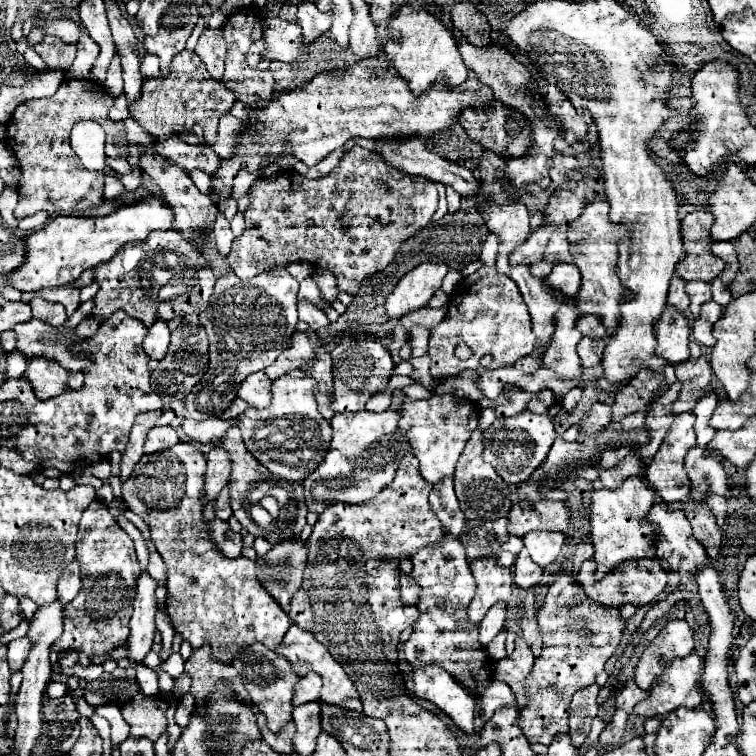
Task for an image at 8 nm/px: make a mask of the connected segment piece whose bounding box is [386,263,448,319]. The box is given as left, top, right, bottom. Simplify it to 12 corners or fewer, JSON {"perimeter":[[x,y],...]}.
{"perimeter":[[422,263],[386,299],[388,317],[426,307],[446,265]]}

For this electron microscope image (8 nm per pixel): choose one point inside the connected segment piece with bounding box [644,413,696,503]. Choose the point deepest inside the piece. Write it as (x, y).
(665, 472)

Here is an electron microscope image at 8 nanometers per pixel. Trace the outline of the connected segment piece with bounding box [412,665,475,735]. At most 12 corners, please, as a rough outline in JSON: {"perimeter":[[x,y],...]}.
{"perimeter":[[438,665],[412,671],[414,695],[474,731],[474,695]]}

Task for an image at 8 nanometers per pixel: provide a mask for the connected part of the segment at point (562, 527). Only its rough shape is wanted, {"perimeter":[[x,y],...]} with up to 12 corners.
{"perimeter":[[518,501],[508,533],[566,531],[568,509],[560,501]]}

